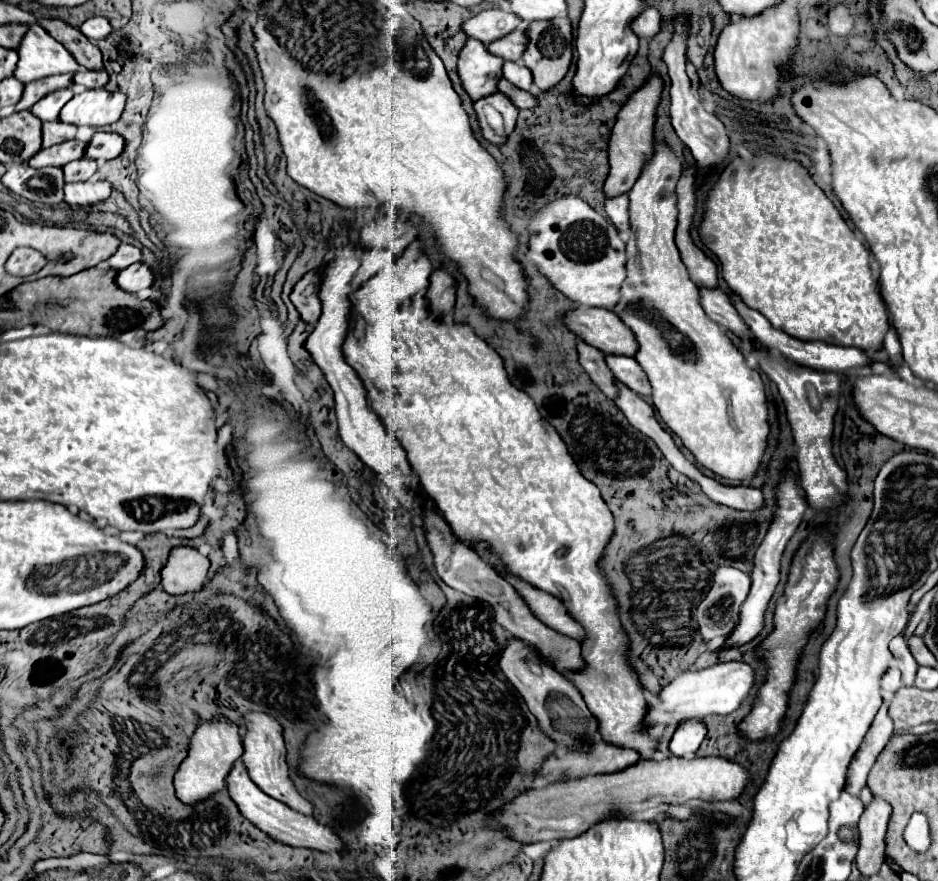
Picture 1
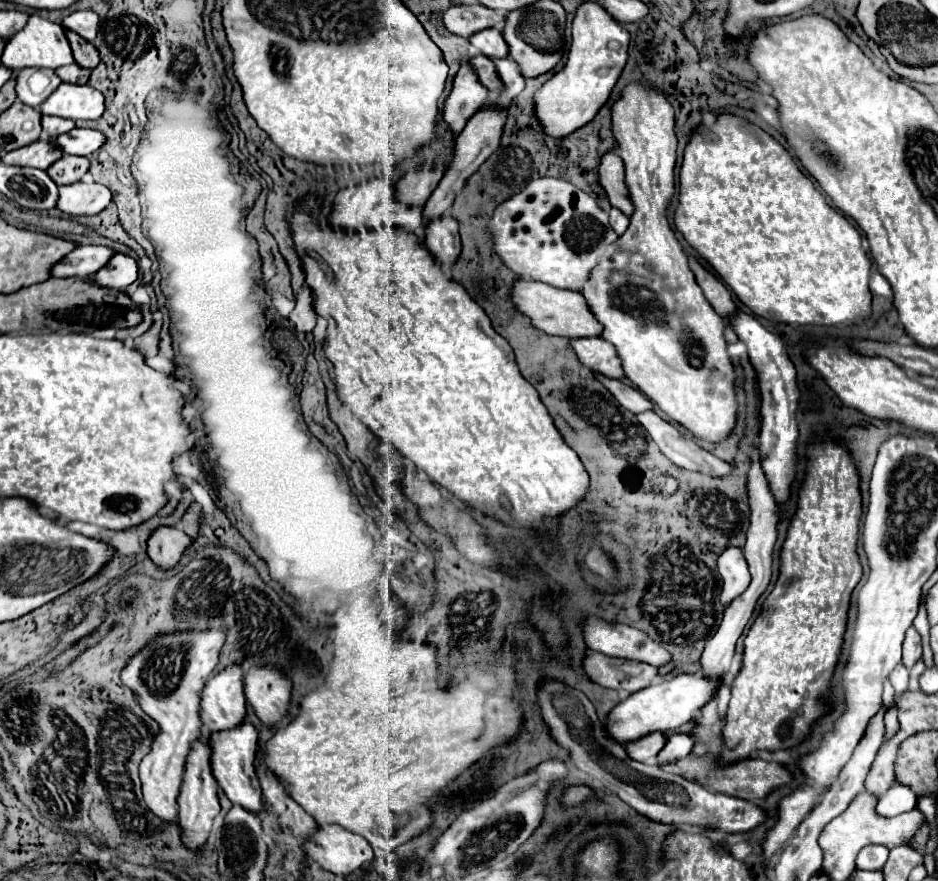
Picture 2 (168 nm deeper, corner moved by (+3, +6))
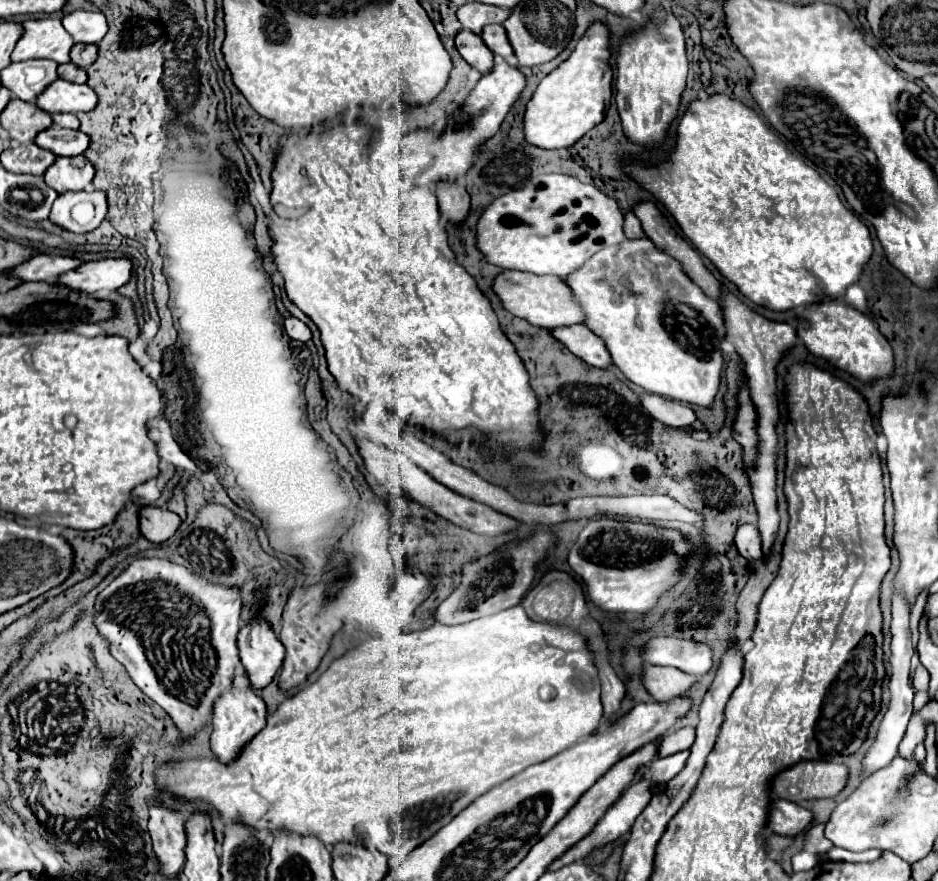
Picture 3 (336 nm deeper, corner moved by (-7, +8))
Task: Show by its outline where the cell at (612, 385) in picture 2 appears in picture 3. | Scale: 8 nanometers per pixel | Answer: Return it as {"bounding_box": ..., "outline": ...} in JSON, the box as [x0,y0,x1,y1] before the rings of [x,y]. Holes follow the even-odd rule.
{"bounding_box":[639,394,695,426],"outline":[[[639,394],[641,406],[659,422],[667,424],[667,426],[687,426],[693,424],[695,412],[689,406],[683,406],[675,400],[669,398],[661,398],[657,394]]]}

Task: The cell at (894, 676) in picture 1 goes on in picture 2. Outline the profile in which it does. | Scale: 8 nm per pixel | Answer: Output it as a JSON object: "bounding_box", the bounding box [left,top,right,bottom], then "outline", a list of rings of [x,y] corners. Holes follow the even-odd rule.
{"bounding_box":[889,664,909,694],"outline":[[[899,664],[899,666],[891,672],[889,680],[891,680],[895,692],[897,692],[897,694],[903,694],[903,692],[907,690],[907,686],[909,686],[909,670],[907,670],[903,664]]]}

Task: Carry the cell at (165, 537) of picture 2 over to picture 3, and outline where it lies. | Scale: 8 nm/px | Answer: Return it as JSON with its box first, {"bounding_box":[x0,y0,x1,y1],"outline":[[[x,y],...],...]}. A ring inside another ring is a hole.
{"bounding_box":[139,506,181,544],"outline":[[[151,506],[139,512],[139,522],[141,522],[141,534],[153,544],[169,540],[181,526],[181,518],[177,514]]]}

